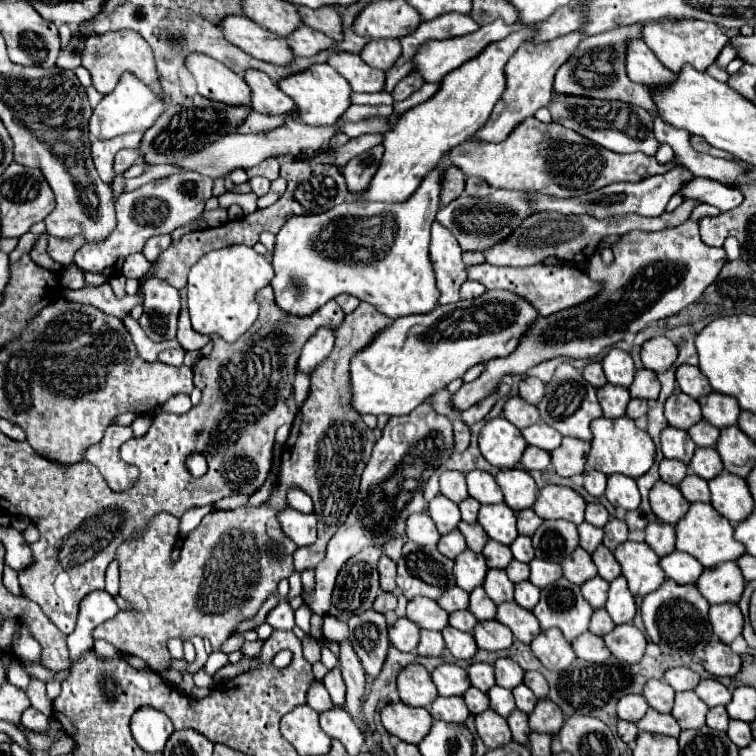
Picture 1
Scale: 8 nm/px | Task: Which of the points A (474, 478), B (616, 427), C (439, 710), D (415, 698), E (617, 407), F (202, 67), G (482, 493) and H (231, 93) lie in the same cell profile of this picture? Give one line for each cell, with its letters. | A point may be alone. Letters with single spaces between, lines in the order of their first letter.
A G
B
C
D
E
F H

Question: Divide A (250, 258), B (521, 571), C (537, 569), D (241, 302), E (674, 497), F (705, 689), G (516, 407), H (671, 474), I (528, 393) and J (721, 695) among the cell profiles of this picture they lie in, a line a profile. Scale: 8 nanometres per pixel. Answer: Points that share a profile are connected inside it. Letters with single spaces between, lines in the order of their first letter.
A D
B
C
E
F J
G
H
I

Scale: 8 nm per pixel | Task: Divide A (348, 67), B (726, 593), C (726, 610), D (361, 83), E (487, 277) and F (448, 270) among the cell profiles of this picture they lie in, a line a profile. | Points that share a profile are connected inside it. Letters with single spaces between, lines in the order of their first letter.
A D
B
C
E
F

